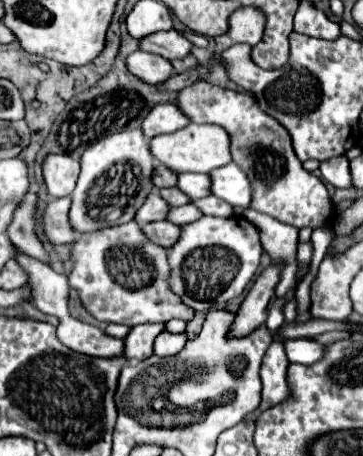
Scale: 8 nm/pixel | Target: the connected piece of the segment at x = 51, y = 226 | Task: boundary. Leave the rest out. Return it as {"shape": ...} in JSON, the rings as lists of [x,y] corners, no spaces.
{"shape":[[[62,197],[62,199],[52,201],[52,203],[48,205],[48,209],[46,209],[46,217],[44,217],[46,235],[48,235],[50,243],[54,243],[54,245],[74,243],[74,239],[76,239],[76,235],[78,235],[78,233],[72,229],[70,219],[68,219],[70,203],[72,203],[70,197]]]}

